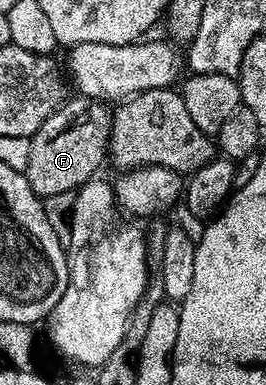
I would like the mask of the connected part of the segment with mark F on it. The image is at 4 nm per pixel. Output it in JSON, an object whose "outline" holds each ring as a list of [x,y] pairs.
{"outline":[[[75,98],[59,105],[29,138],[30,152],[24,174],[39,197],[77,191],[99,174],[98,166],[102,162],[107,162],[111,108],[97,99]]]}

